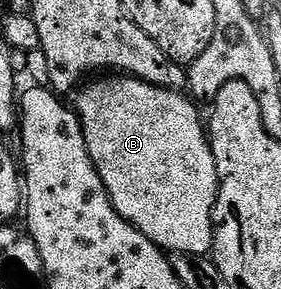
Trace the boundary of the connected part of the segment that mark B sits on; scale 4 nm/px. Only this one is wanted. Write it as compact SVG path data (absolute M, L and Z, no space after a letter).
M99 79L102 79L99 83L87 82L77 92L76 114L82 123L88 153L108 189L112 205L118 210L120 217L140 229L144 237L151 239L163 251L209 256L214 250L214 206L218 196L218 170L210 148L203 112L202 115L198 112L199 104L181 90L157 87L143 79Z

